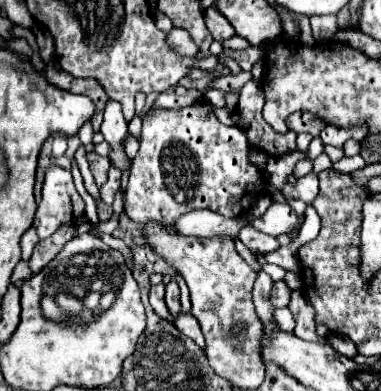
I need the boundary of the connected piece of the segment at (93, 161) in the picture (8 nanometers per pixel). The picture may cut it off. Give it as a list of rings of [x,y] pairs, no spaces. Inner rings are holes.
[[[90,151],[90,153],[88,153],[88,163],[90,163],[90,171],[92,171],[92,175],[94,175],[96,185],[98,185],[98,187],[104,185],[106,177],[108,177],[108,167],[110,167],[108,157],[100,157],[98,153]]]

